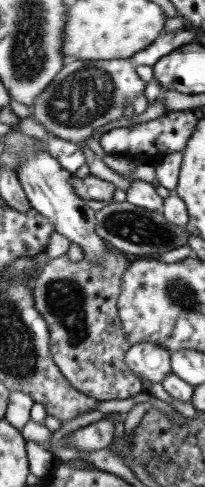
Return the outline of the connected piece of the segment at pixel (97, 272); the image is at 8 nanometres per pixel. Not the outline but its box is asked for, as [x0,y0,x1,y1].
[32,248,144,401]

